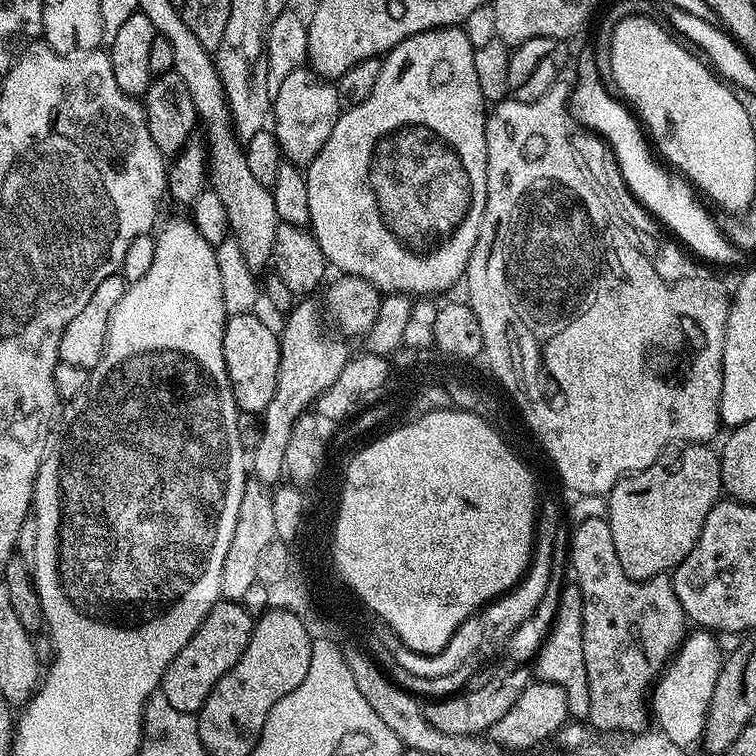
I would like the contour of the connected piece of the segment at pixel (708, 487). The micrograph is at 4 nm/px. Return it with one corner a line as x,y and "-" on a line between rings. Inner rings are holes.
707,443
681,444
675,450
666,450
646,470
624,476
612,487
610,493
610,538
618,550
618,562
631,580
648,580
659,576
682,563
686,554
694,550
706,522
706,514
721,499
720,453

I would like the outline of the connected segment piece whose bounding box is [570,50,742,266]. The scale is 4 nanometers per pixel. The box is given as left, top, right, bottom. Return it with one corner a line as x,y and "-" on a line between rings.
584,50
576,64
576,85
573,83
570,88
571,119
575,123
577,120
578,123
585,124
590,131
601,136
599,139
612,149
622,178
634,198
652,213
685,249
691,250
701,261
712,266
738,263
742,256
741,249
731,244
724,235
723,227
719,223
716,225
708,217
706,209
696,205
696,200
690,193
684,192
680,196
675,182
668,177
669,169
654,155
649,137
631,107
623,99
613,95
610,88
608,93
607,87
609,88
609,85
606,80
598,74
591,51

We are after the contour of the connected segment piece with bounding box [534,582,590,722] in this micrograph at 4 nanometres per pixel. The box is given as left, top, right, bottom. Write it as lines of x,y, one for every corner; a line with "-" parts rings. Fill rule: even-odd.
575,582
568,585
569,588
565,587
561,591
556,619
534,657
534,676
536,680
554,682
554,686
562,686
562,690
566,690
569,717
573,721
584,722
588,720
590,694
586,680
586,658
582,654
582,594

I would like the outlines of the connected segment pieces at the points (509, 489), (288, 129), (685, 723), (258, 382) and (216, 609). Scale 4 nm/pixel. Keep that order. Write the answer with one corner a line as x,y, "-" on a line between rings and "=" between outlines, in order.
439,408
415,418
417,420
412,420
401,428
393,427
377,435
353,455
350,471
343,475
344,487
339,489
343,507
339,511
340,532
336,532
336,560
340,560
340,572
344,572
344,576
348,576
348,584
352,584
351,595
372,604
372,611
375,613
384,612
384,616
388,616
390,621
388,627
411,652
432,656
444,649
454,630
458,630
458,626
462,626
466,618
480,611
485,604
492,603
497,596
512,591
524,579
534,551
538,499
536,500
536,484
532,481
531,470
516,457
515,450
492,429
493,425
483,416
461,408
=
308,66
288,72
286,78
282,78
282,82
275,85
270,113
274,124
276,120
274,133
280,144
283,159
297,166
311,164
318,150
326,146
326,138
330,138
330,130
334,130
341,111
335,83
317,76
=
692,630
676,649
676,655
664,665
651,693
650,716
655,727
674,742
674,746
688,750
702,736
702,721
708,714
708,703
718,682
724,652
717,637
707,630
=
247,312
246,314
238,314
237,316
228,316
224,321
224,337
222,338
222,354
226,362
226,374
228,375
228,382
232,385
232,397
236,403
237,409
241,413
256,412
262,414
266,410
266,406
270,406
270,398
274,398
274,386
278,386
278,362
280,361
280,337
264,320
259,320
259,315
=
221,599
206,614
202,626
178,650
178,658
170,662
166,674
162,678
159,691
164,693
164,697
170,702
170,706
175,706
177,710
183,712
199,713
200,707
210,698
210,690
218,686
222,674
242,658
246,646
250,642
250,634
254,623
253,613
249,612
239,600

